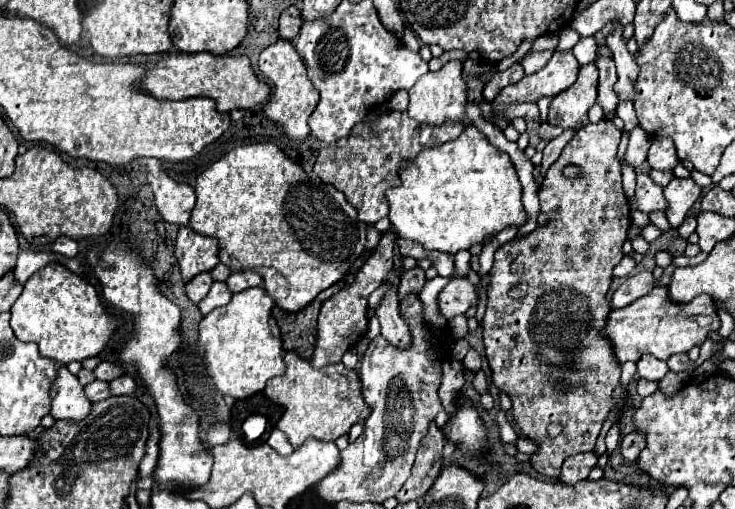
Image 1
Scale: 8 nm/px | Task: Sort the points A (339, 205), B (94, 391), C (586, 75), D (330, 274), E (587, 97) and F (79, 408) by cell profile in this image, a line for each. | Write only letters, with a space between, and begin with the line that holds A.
A D
B
C E
F

